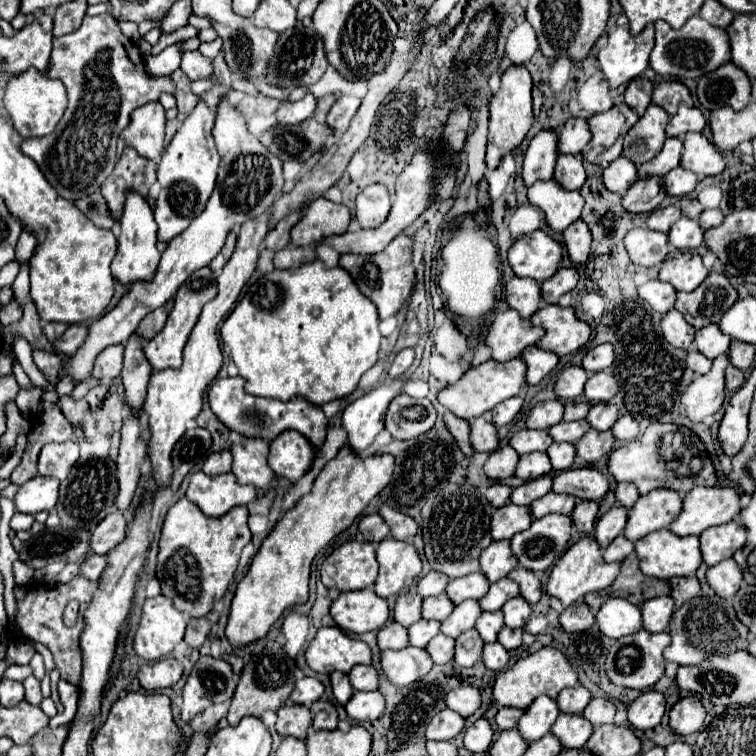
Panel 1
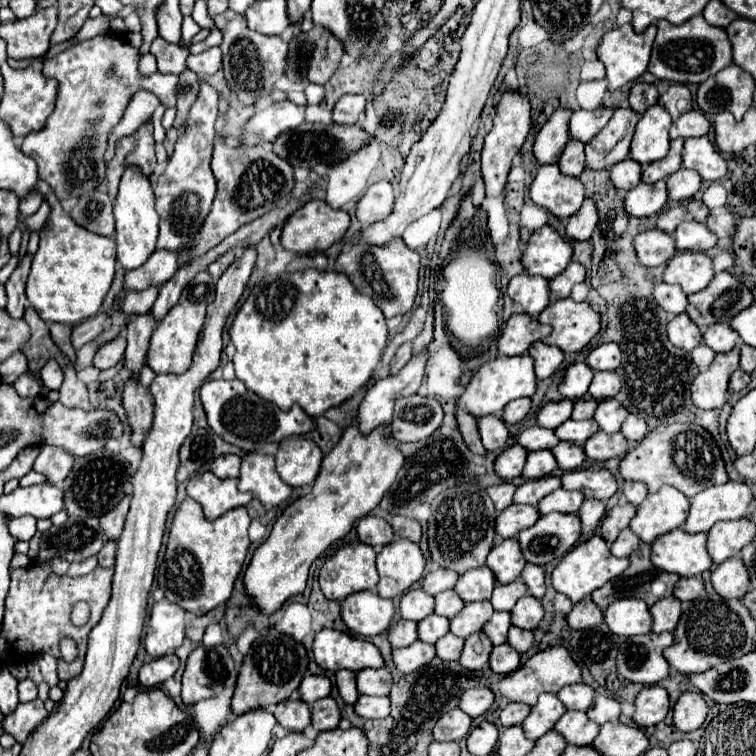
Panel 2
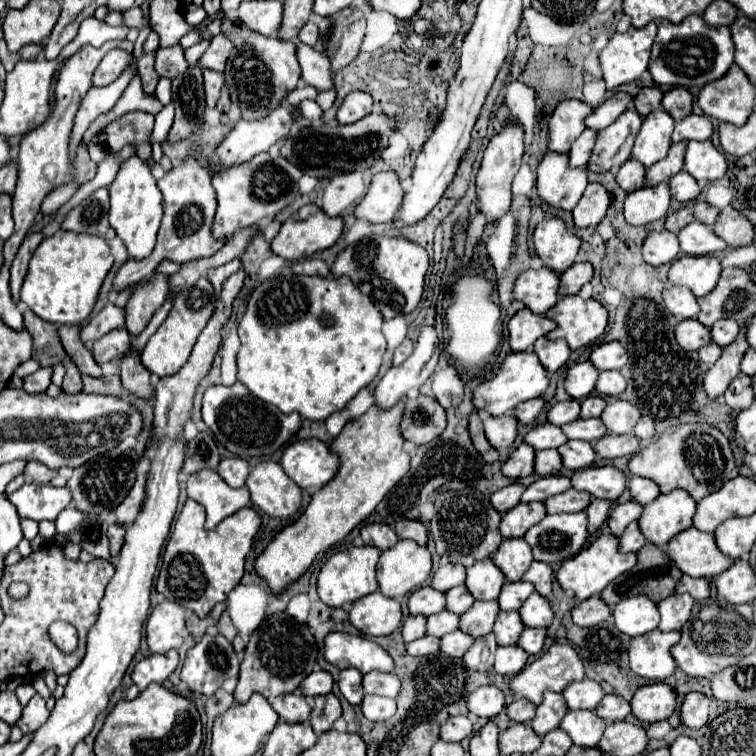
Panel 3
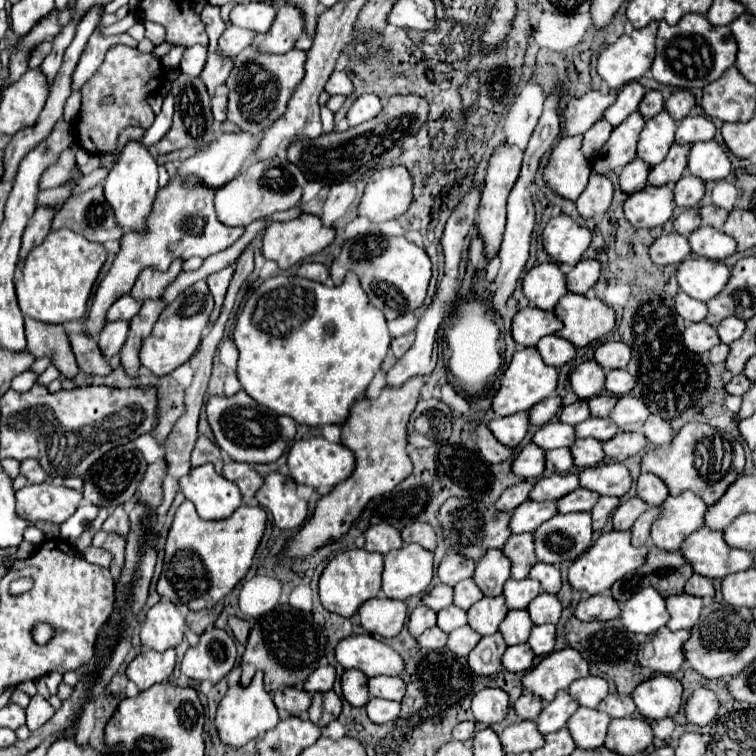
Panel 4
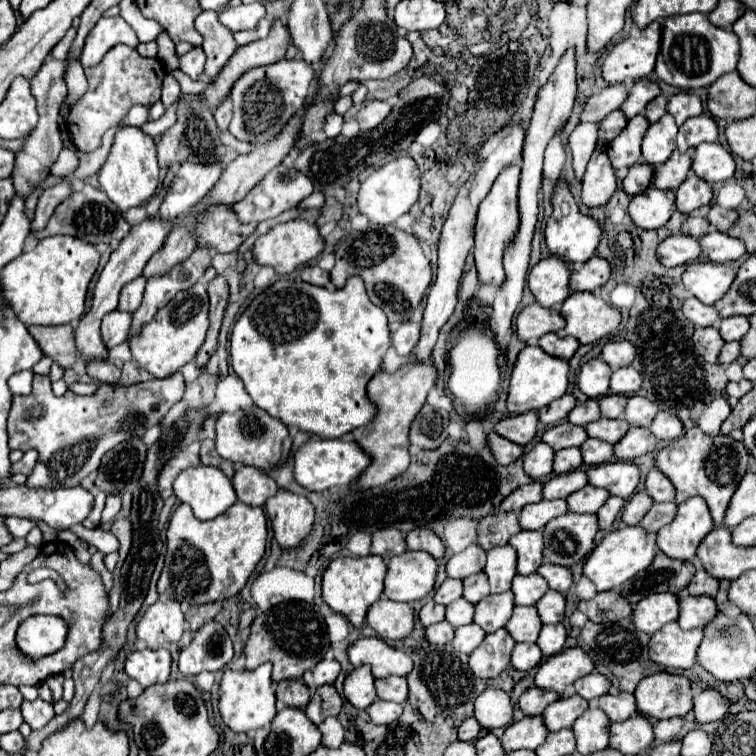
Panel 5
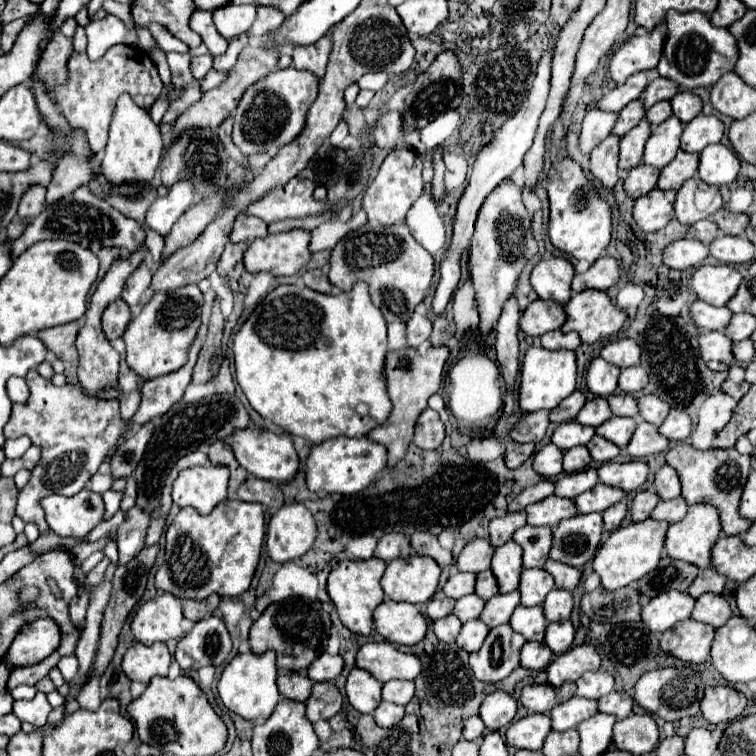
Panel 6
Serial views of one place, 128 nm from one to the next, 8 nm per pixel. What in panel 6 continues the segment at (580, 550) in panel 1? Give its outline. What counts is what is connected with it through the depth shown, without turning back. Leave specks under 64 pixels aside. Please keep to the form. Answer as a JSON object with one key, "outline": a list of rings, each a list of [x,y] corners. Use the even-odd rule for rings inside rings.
{"outline":[[[650,518],[614,530],[608,536],[608,540],[598,548],[598,552],[592,560],[592,568],[600,576],[602,586],[618,590],[618,588],[628,586],[630,582],[640,580],[640,576],[646,576],[648,572],[652,572],[652,568],[656,568],[656,564],[662,558],[666,530],[668,530],[668,524],[650,520]]]}

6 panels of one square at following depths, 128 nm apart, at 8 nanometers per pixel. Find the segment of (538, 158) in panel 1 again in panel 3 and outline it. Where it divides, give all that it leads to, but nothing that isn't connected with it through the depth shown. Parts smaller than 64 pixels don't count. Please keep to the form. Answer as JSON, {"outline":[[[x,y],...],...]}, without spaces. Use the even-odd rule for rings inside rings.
{"outline":[[[580,100],[560,102],[548,120],[548,150],[566,154],[584,130],[584,116],[588,116],[588,112],[592,112],[592,108]]]}

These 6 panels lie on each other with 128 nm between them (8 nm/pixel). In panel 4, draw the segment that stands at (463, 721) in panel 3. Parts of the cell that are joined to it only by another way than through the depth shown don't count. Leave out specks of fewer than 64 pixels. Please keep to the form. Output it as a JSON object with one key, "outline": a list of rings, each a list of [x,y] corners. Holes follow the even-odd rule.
{"outline":[[[460,722],[458,726],[454,726],[452,730],[452,738],[454,740],[470,740],[474,734],[474,722]]]}

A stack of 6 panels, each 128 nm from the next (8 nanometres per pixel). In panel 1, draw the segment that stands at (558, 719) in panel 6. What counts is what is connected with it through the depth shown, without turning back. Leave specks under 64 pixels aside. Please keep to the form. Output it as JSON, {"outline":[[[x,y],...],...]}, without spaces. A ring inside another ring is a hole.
{"outline":[[[540,696],[536,698],[522,714],[522,718],[518,720],[518,732],[520,736],[530,744],[534,740],[540,740],[544,734],[550,732],[552,724],[556,722],[560,710],[556,706],[556,702],[548,696]]]}

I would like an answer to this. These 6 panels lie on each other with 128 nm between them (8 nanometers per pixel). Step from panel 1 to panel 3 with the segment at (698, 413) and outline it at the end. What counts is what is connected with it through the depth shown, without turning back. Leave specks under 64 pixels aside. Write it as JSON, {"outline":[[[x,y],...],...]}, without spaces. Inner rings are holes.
{"outline":[[[742,328],[738,338],[728,348],[722,350],[722,356],[716,360],[716,364],[712,364],[712,368],[706,372],[706,376],[702,380],[702,388],[708,398],[714,400],[720,394],[724,394],[724,390],[730,386],[732,378],[736,374],[740,374],[740,360],[748,348],[750,348],[750,344],[744,342],[744,328]]]}

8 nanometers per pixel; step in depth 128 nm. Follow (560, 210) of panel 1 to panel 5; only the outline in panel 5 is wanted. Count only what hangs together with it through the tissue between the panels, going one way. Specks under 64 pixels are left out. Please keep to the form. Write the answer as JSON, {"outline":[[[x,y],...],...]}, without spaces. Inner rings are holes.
{"outline":[[[586,122],[578,124],[574,132],[568,136],[568,148],[572,152],[572,166],[574,166],[574,176],[578,182],[582,182],[586,164],[596,148],[596,124]]]}

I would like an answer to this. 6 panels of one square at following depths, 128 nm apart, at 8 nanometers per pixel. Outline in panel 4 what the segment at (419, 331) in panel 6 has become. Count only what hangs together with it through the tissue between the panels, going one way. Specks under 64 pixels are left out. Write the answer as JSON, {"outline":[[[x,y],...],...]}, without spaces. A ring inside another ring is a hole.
{"outline":[[[410,332],[410,334],[406,334],[406,336],[394,338],[390,348],[392,348],[392,352],[394,352],[394,356],[396,356],[396,358],[402,358],[402,354],[412,346],[412,342],[414,342],[414,334]]]}

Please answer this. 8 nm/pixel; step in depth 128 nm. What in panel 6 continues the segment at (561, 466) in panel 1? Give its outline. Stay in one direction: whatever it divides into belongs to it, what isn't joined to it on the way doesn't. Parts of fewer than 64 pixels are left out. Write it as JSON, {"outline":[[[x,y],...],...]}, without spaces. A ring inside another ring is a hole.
{"outline":[[[594,436],[586,448],[588,448],[592,460],[596,460],[596,462],[610,462],[620,454],[620,448],[616,444],[612,444],[610,440],[604,440],[602,436]]]}

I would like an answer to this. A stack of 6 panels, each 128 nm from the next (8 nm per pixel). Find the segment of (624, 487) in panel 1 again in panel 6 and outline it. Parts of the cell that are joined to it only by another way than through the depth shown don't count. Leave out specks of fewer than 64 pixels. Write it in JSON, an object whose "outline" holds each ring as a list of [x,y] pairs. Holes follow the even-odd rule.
{"outline":[[[662,466],[656,472],[654,486],[658,490],[660,500],[672,500],[672,498],[680,496],[680,478],[676,476],[676,470],[672,470],[670,466]]]}

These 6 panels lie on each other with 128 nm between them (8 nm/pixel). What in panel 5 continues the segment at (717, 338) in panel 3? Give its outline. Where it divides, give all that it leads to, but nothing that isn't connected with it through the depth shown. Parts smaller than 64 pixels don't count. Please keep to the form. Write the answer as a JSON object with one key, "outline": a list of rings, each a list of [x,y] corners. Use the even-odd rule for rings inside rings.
{"outline":[[[730,316],[730,318],[724,318],[720,324],[720,336],[726,342],[740,340],[746,332],[748,332],[748,318],[746,316]]]}

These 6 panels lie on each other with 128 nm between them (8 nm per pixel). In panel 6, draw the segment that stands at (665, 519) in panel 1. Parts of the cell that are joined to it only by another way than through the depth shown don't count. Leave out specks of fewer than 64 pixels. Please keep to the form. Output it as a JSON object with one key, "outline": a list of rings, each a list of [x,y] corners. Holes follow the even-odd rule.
{"outline":[[[692,504],[680,522],[670,524],[664,548],[670,558],[706,568],[710,566],[710,550],[718,536],[720,516],[716,516],[716,508],[712,504]]]}

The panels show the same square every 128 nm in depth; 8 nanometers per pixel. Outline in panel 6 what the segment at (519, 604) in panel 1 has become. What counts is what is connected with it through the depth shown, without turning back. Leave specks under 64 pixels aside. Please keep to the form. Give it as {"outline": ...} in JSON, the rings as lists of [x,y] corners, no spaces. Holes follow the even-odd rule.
{"outline":[[[550,590],[546,600],[542,602],[544,616],[548,622],[558,622],[558,620],[568,620],[572,612],[572,594],[568,590]]]}

